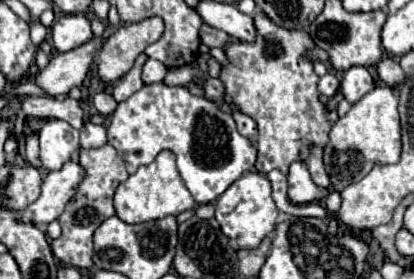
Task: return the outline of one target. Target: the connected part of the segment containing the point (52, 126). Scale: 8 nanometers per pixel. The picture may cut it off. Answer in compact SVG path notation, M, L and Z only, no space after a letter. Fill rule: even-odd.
M47 120L39 132L41 162L45 170L61 170L79 150L79 132L63 120Z

